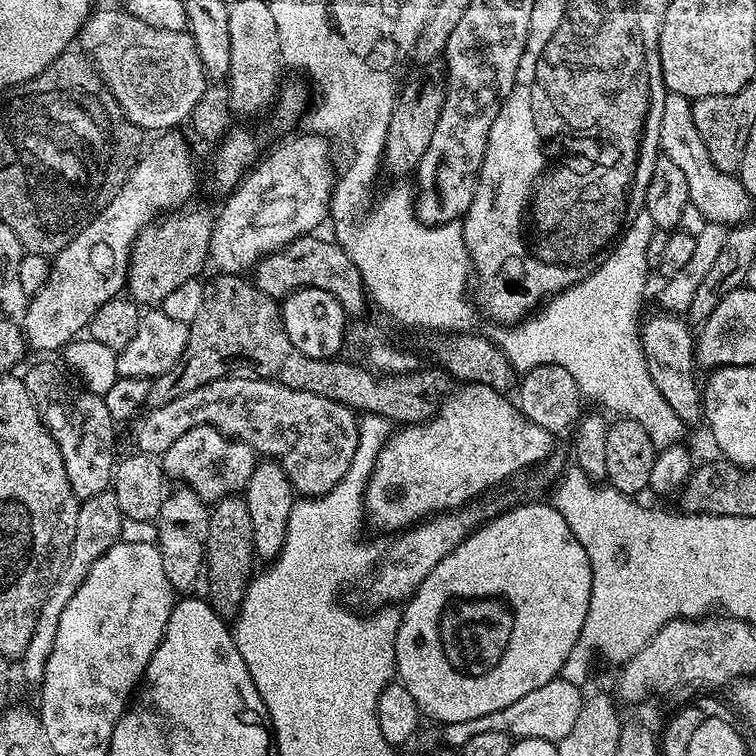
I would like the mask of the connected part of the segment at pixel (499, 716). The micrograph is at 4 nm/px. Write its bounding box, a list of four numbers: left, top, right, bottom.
[439,678,586,749]

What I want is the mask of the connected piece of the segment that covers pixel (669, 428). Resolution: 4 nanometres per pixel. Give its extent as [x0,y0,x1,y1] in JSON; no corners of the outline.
[494,230,686,442]

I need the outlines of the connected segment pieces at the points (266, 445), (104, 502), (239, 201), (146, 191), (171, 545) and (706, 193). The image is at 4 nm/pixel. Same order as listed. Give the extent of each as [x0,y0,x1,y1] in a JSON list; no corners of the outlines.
[[136,374,360,498],[18,490,124,686],[209,134,338,273],[22,130,196,353],[155,486,210,594],[660,91,754,226]]

